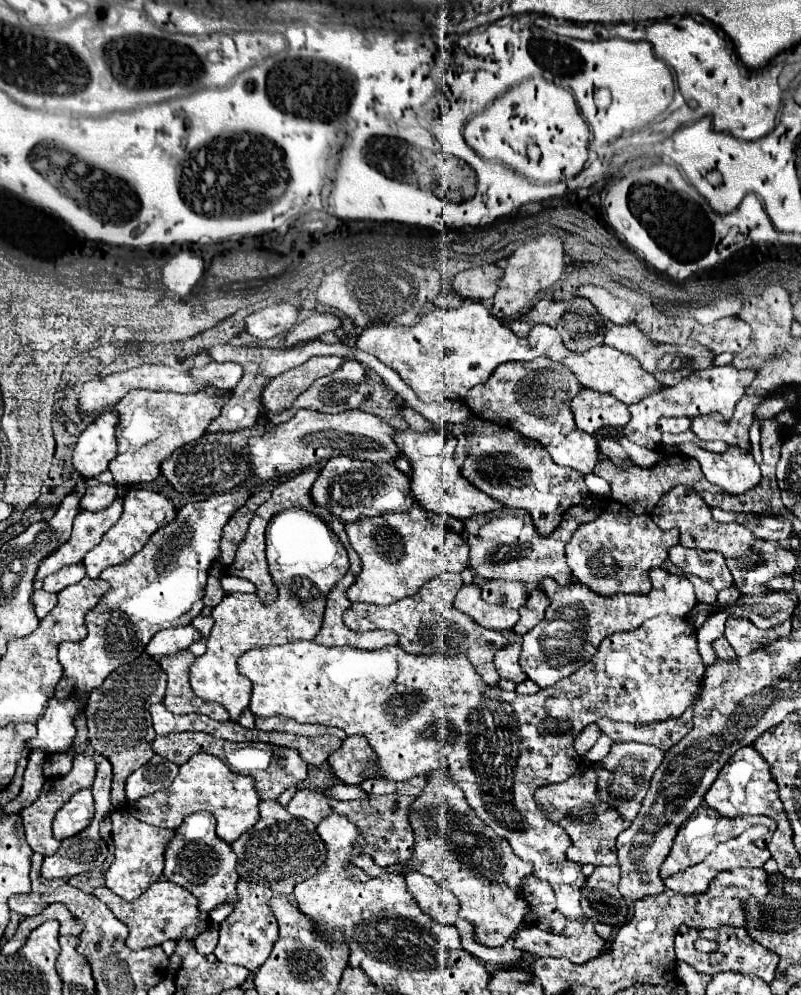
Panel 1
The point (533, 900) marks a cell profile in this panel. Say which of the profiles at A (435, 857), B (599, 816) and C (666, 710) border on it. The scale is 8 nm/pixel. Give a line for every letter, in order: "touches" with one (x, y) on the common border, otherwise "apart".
A: touches (523, 898)
B: apart
C: touches (554, 894)

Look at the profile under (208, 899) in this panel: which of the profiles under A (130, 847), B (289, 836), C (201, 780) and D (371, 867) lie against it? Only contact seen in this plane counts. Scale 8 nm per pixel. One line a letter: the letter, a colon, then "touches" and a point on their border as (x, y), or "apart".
A: touches (164, 853)
B: touches (236, 861)
C: touches (215, 824)
D: apart

